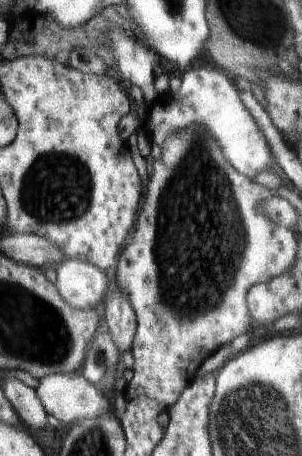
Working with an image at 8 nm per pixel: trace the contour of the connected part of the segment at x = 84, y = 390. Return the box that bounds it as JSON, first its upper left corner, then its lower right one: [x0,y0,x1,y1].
[35,373,114,426]

